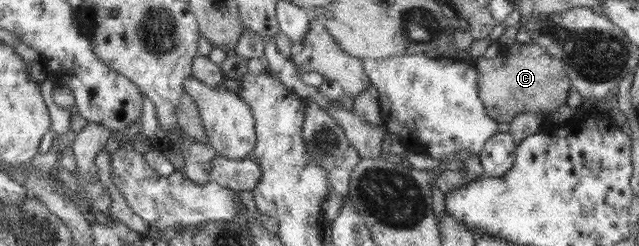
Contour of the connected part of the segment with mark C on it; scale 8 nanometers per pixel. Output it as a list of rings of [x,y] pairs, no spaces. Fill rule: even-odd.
[[[515,41],[510,47],[501,46],[499,54],[493,59],[480,57],[475,62],[484,105],[497,122],[510,123],[515,115],[524,112],[543,116],[566,102],[571,85],[563,63],[548,56],[536,43],[519,44]]]

